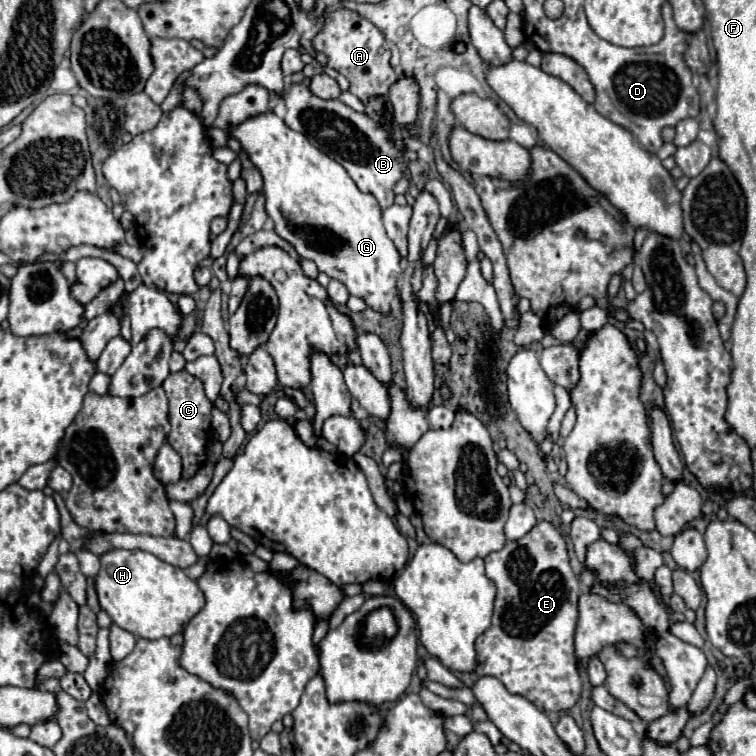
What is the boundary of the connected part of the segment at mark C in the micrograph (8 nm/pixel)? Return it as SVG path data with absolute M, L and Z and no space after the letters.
M186 370L174 372L168 376L168 380L162 384L168 396L168 422L170 422L170 434L168 444L180 454L182 458L182 478L192 478L198 468L206 462L206 446L212 440L210 432L210 416L212 416L212 402L204 394L202 382L188 374Z

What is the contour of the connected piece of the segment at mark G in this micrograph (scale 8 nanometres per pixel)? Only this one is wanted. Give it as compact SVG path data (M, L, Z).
M274 112L248 118L240 126L232 128L230 134L242 142L242 150L264 176L262 192L266 196L266 212L276 224L276 234L288 240L302 258L316 262L320 272L340 280L348 292L362 298L368 308L376 312L390 312L392 300L398 298L396 278L402 272L402 256L384 232L378 200L372 194L362 194L336 160L314 148L304 134L290 130Z

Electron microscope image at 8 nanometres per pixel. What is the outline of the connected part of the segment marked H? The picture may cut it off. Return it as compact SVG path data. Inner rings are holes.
M116 548L100 556L100 572L94 584L100 608L112 618L112 622L146 640L170 638L182 632L188 620L204 606L202 590L182 568L144 550Z

